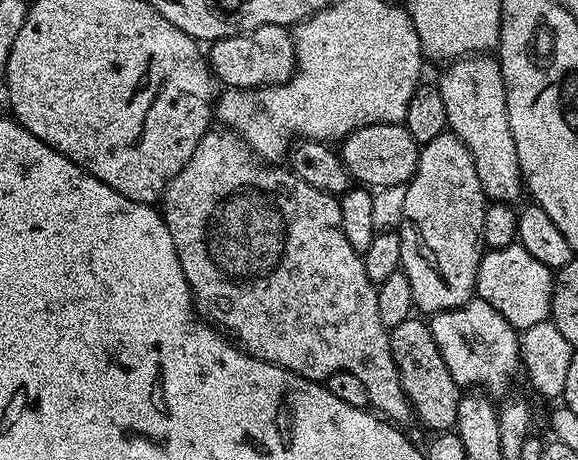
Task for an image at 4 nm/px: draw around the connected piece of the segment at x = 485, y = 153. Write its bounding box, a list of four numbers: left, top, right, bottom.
[436,53,524,204]

